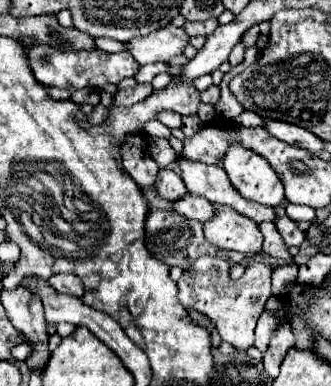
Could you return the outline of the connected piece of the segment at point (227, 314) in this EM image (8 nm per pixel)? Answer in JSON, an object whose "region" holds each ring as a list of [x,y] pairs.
{"region":[[[202,256],[188,268],[178,280],[178,298],[190,310],[206,314],[218,328],[224,342],[230,342],[238,350],[246,350],[254,344],[254,328],[264,312],[264,302],[272,296],[270,292],[272,268],[260,260],[252,260],[240,280],[230,278],[230,264],[220,256]]]}

